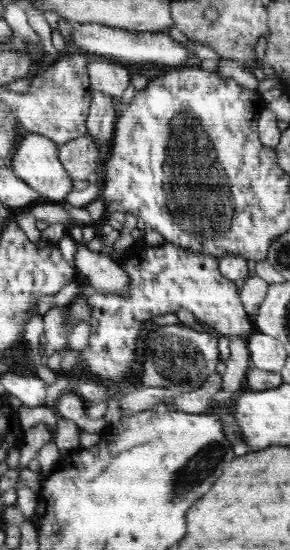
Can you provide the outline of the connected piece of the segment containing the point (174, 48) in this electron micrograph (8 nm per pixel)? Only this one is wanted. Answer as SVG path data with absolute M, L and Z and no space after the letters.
M96 23L74 24L71 44L81 47L85 53L104 55L115 58L121 63L158 63L160 65L177 66L193 61L193 57L182 44L176 42L168 33L150 33L149 31L128 31L116 27L108 27Z

